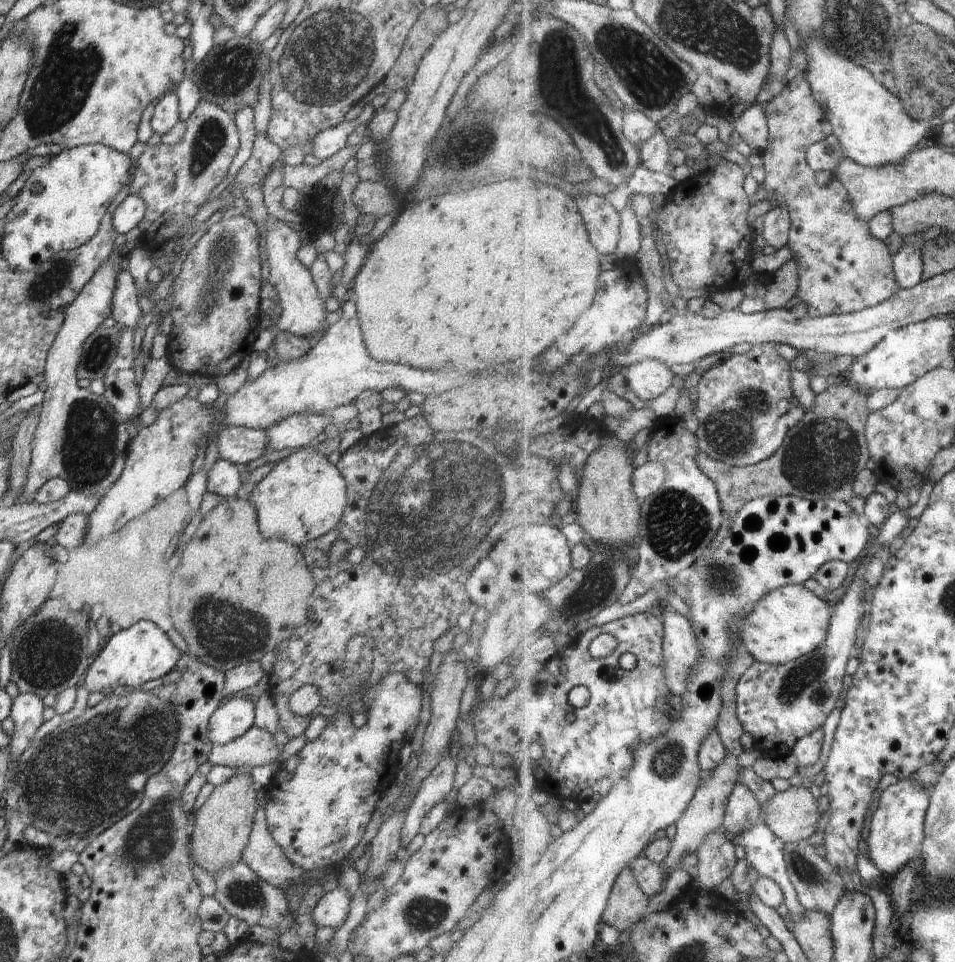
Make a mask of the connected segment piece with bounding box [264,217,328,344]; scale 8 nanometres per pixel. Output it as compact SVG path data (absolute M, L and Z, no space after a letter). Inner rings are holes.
M268 218L264 224L264 242L269 272L269 282L274 284L282 312L277 320L278 330L290 331L300 338L315 344L326 334L327 311L325 301L320 298L311 272L298 260L300 243L299 232L289 228L285 222ZM317 336L320 336L316 338Z

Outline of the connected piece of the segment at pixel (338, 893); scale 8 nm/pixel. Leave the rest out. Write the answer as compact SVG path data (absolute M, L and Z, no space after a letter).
M336 887L327 894L324 894L316 904L311 917L316 927L333 928L336 930L344 924L344 920L348 918L350 910L350 902L352 896L346 888Z

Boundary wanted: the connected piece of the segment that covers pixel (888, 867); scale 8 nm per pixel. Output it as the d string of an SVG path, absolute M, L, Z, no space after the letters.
M901 779L890 785L879 800L867 841L870 859L886 874L898 874L910 860L921 855L920 850L926 840L926 820L931 805L931 792L920 782Z

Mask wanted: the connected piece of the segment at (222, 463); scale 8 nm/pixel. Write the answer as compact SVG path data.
M219 458L207 472L207 491L234 499L238 490L242 488L240 468L237 464Z

